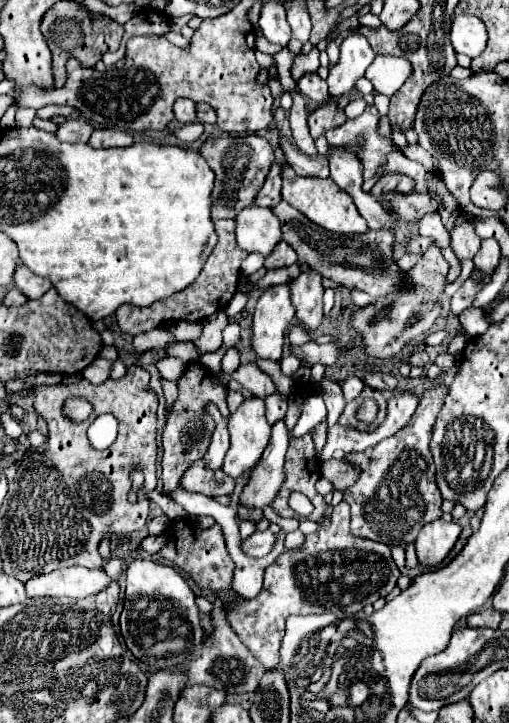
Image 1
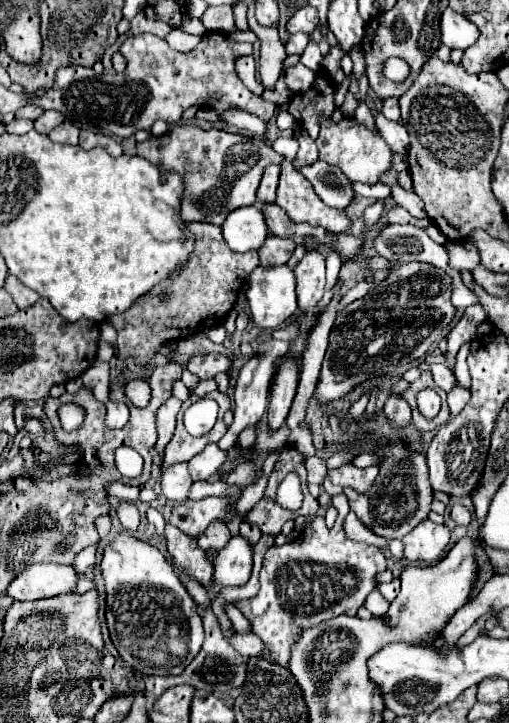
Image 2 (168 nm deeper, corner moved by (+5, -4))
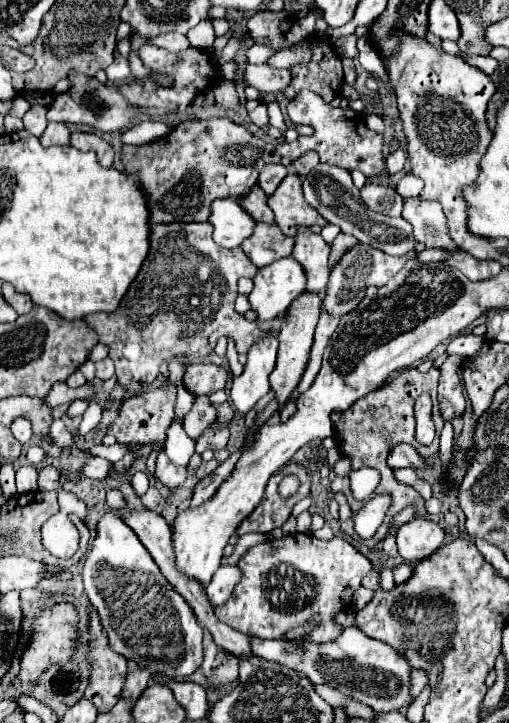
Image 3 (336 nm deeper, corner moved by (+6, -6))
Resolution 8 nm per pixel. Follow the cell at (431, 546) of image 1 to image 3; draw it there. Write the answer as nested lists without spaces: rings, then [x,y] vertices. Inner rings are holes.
[[[415,518],[409,524],[403,524],[397,530],[399,554],[405,562],[421,562],[435,554],[443,546],[445,532],[439,524],[433,524],[423,518]]]

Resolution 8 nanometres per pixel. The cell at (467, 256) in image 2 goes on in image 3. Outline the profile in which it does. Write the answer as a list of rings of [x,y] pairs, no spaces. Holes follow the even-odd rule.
[[[425,248],[423,252],[417,254],[417,258],[423,262],[447,262],[449,256],[451,256],[451,252],[443,250],[443,248]]]

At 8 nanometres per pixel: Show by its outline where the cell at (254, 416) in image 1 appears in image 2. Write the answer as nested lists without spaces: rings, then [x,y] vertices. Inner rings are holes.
[[[266,340],[258,346],[258,352],[242,366],[236,386],[234,386],[234,422],[228,426],[226,436],[218,442],[222,450],[228,450],[232,446],[238,446],[238,434],[246,426],[254,426],[266,412],[266,402],[268,402],[268,390],[270,390],[270,376],[274,372],[274,364],[278,358],[286,356],[290,352],[290,344],[284,340]]]

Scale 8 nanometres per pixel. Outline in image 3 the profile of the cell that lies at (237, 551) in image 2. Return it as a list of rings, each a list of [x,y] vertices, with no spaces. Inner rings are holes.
[[[221,566],[221,568],[213,574],[209,586],[205,588],[209,602],[211,602],[213,606],[223,604],[223,602],[231,596],[231,592],[233,592],[233,588],[237,586],[239,580],[241,580],[241,570],[239,570],[239,566]]]

